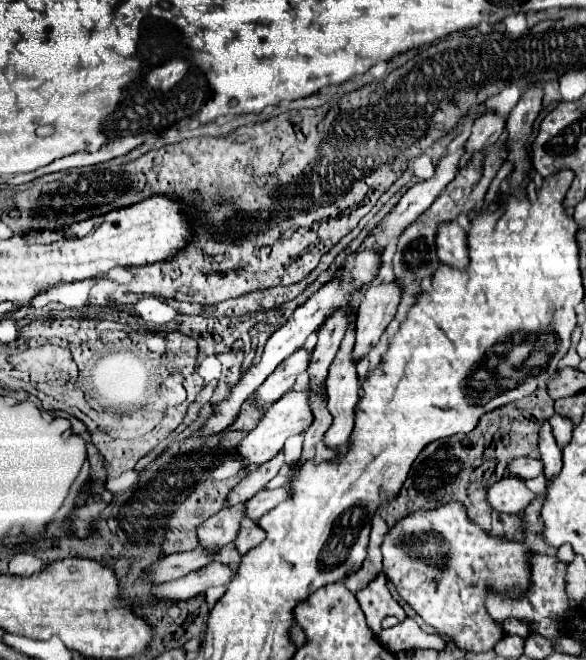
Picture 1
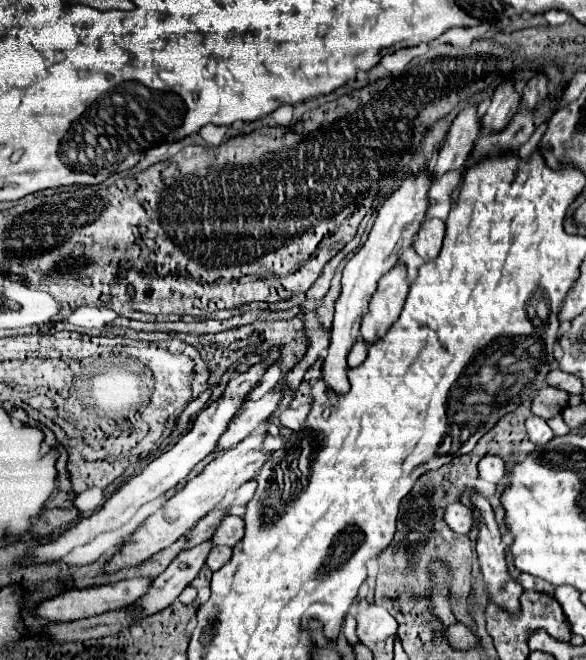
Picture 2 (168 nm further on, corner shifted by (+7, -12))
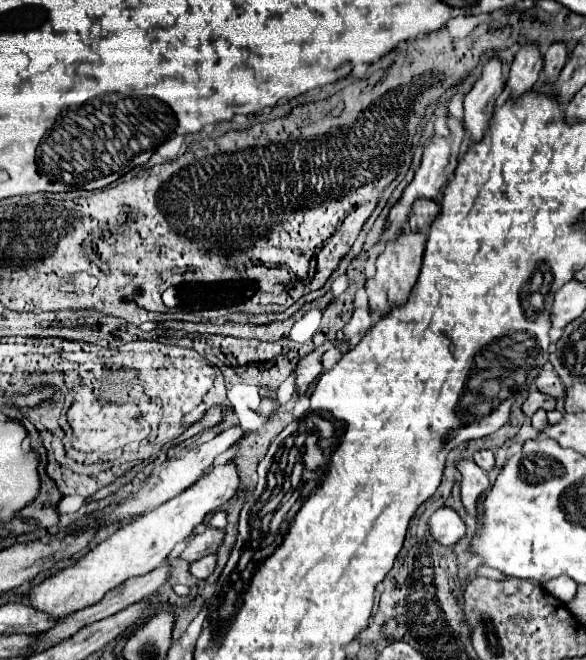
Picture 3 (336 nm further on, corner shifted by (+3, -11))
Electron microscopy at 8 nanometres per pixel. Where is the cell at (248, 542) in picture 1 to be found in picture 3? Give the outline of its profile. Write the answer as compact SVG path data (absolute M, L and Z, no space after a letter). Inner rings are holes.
M206 555L190 565L190 573L198 579L208 579L208 575L212 575L216 569L216 561L216 555Z

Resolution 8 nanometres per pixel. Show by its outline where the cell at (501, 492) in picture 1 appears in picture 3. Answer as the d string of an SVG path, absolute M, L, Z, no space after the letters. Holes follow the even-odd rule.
M450 507L438 509L428 523L430 523L432 535L434 535L442 545L448 545L448 547L456 545L456 543L466 535L464 521L462 521L460 515L458 515L454 509L450 509Z

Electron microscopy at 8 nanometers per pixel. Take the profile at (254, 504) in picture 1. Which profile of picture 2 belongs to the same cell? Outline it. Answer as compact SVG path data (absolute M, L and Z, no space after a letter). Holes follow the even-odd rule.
M226 516L212 534L212 546L234 546L244 534L244 520L240 516Z

